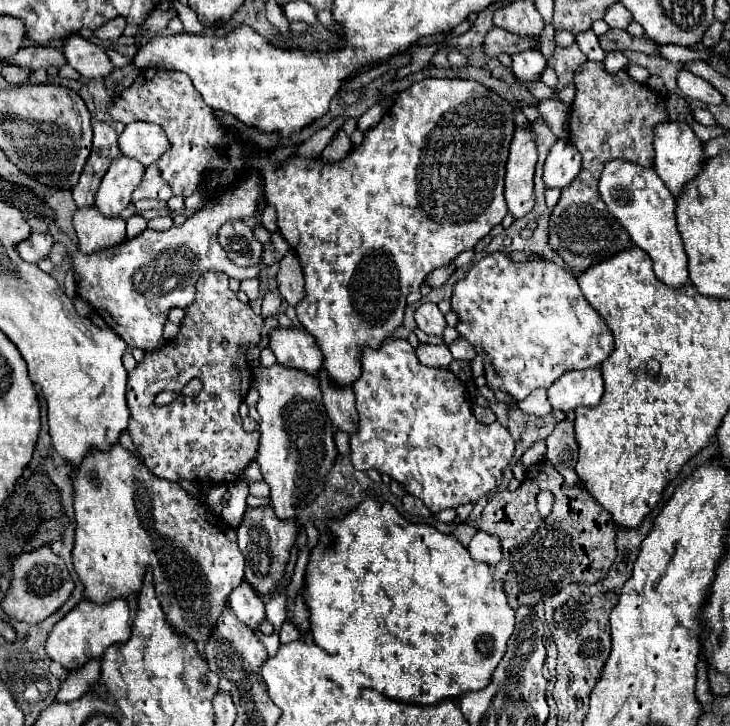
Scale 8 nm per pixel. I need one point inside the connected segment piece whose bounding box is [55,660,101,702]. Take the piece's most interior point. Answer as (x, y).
(75, 685)

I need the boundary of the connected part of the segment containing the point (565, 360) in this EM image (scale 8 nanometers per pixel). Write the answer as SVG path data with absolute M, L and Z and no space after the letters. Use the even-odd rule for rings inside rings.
M493 252L481 258L465 278L453 286L451 306L459 318L455 330L483 360L487 386L507 392L517 402L539 388L547 390L563 372L601 366L613 350L611 330L607 330L603 318L595 314L595 308L583 296L573 272L541 256L527 262L515 262L507 252Z

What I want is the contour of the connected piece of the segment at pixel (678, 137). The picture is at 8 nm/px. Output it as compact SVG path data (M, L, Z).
M661 122L655 126L655 170L659 178L665 182L665 186L671 190L673 196L679 194L681 186L695 178L695 174L701 170L701 164L705 162L705 156L701 152L701 140L693 134L689 124L685 122Z

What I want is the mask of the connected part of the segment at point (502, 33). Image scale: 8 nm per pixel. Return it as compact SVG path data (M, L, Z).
M493 26L485 36L483 48L485 48L485 54L489 58L495 58L499 52L515 54L515 52L521 52L521 50L527 50L527 48L529 50L537 48L537 42L531 42L531 38L515 36L515 34L509 34L507 30L499 30L497 26Z

